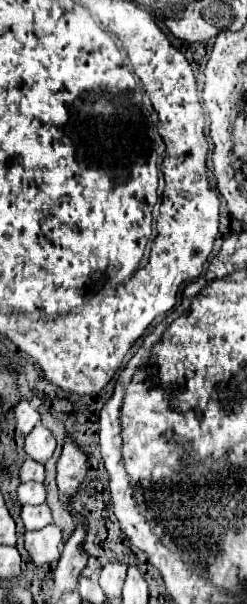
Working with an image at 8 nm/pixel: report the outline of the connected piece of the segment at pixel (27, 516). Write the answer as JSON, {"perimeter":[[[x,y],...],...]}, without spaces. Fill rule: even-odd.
{"perimeter":[[[48,504],[40,506],[22,506],[22,522],[26,530],[40,530],[52,522],[52,514]]]}

